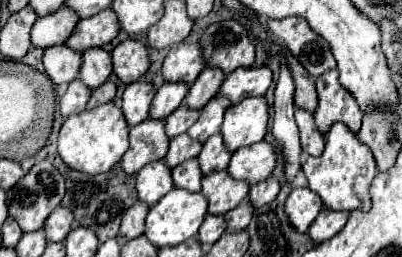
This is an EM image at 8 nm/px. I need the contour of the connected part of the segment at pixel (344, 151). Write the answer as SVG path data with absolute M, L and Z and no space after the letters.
M335 123L325 135L325 151L321 157L309 157L303 163L303 173L307 175L309 189L315 191L323 205L331 211L369 211L369 187L377 175L373 155L367 147L361 145L357 135L353 135L343 123Z

